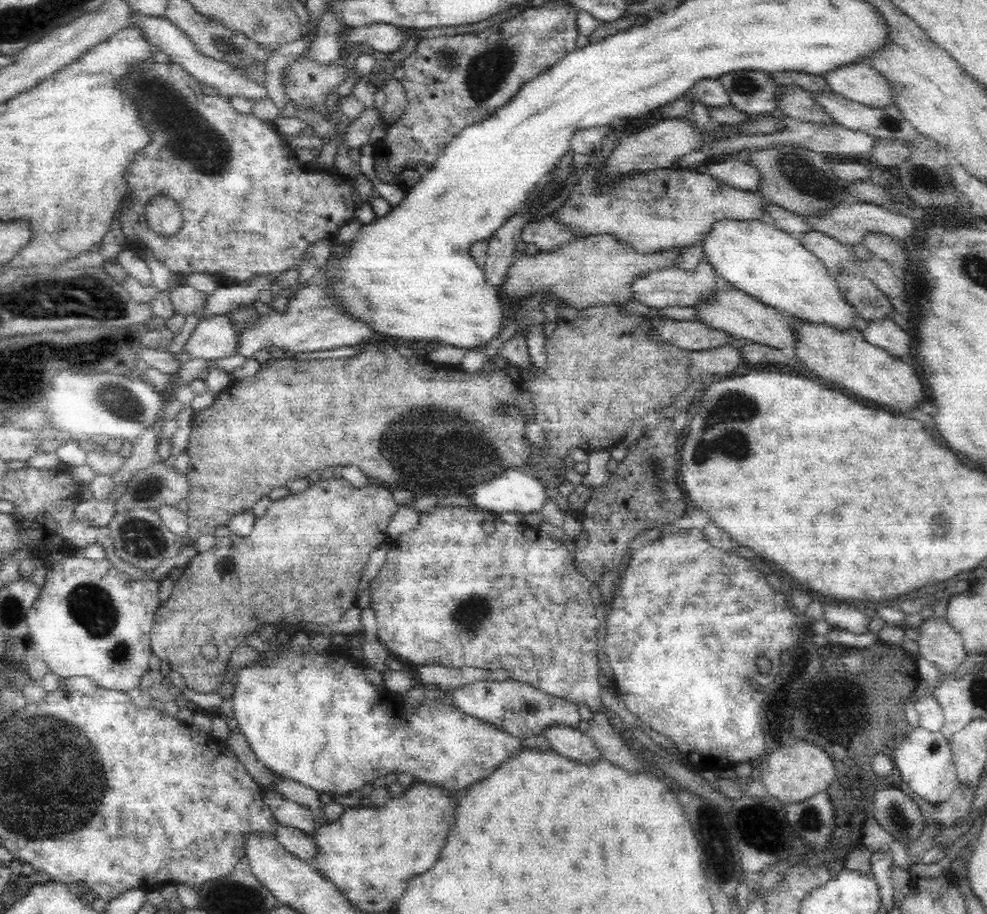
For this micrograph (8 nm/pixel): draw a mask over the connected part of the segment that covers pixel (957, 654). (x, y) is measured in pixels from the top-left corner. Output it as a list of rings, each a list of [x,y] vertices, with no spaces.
[[[944,618],[930,619],[920,629],[921,637],[917,644],[921,654],[936,664],[942,674],[954,672],[962,666],[968,652],[960,635],[952,630]]]

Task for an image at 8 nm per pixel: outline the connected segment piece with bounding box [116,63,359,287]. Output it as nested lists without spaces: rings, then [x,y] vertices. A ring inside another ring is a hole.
[[[160,64],[160,66],[154,67],[154,72],[150,72],[148,76],[147,74],[134,76],[134,80],[128,83],[127,86],[129,86],[129,90],[134,90],[136,94],[144,94],[144,100],[146,100],[148,108],[160,108],[160,110],[148,110],[148,114],[146,114],[150,126],[156,130],[156,138],[154,138],[156,142],[150,148],[145,148],[142,151],[137,163],[133,166],[133,171],[128,176],[128,183],[130,183],[128,192],[132,193],[132,203],[127,208],[118,210],[116,216],[121,219],[123,230],[126,230],[126,234],[128,234],[128,240],[132,236],[138,236],[138,240],[152,248],[158,255],[158,258],[163,260],[174,273],[209,273],[218,278],[218,286],[236,285],[228,284],[228,280],[224,280],[223,276],[232,278],[236,282],[242,282],[242,284],[238,284],[241,287],[250,285],[250,282],[256,280],[256,278],[268,278],[270,282],[276,282],[288,270],[298,270],[300,272],[305,262],[313,255],[314,247],[317,247],[324,241],[332,242],[340,234],[340,230],[344,226],[348,226],[350,222],[356,220],[356,208],[359,202],[355,199],[355,190],[352,182],[350,182],[350,178],[346,178],[346,185],[344,185],[344,178],[336,178],[336,176],[332,178],[331,175],[322,172],[313,173],[311,170],[304,170],[304,165],[296,161],[292,148],[281,144],[275,127],[267,125],[253,114],[239,114],[231,107],[228,99],[214,97],[214,95],[206,93],[205,87],[199,84],[192,76],[189,76],[189,73],[185,72],[184,68],[178,64]],[[154,196],[170,198],[178,205],[180,215],[182,215],[182,222],[180,222],[180,229],[176,230],[176,232],[162,234],[161,232],[156,232],[149,225],[144,205]]]

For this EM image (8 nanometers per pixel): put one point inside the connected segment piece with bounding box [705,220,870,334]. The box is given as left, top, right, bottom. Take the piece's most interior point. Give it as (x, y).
(770, 264)

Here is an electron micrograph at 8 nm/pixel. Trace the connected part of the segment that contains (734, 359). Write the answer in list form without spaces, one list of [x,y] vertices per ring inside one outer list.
[[[731,345],[693,354],[693,364],[701,377],[717,373],[728,375],[746,363],[745,350]]]

